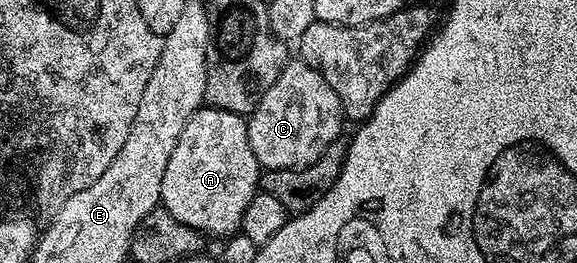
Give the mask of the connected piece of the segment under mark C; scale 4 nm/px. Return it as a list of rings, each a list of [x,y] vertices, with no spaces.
[[[293,59],[285,64],[279,79],[267,87],[263,99],[259,99],[252,113],[248,114],[251,151],[255,151],[255,159],[262,170],[302,169],[315,163],[315,159],[342,136],[341,121],[341,100],[335,95],[331,83],[327,83],[327,79],[306,61]]]

